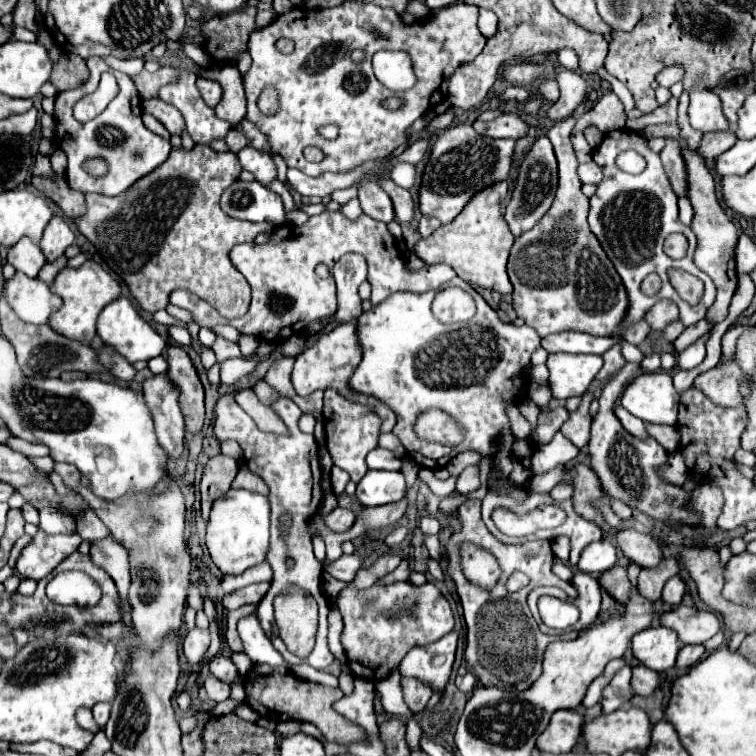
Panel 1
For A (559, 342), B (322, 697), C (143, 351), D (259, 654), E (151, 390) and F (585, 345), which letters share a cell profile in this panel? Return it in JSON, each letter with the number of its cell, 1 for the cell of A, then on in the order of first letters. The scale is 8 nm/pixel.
{"A":1,"B":2,"C":3,"D":4,"E":5,"F":1}

